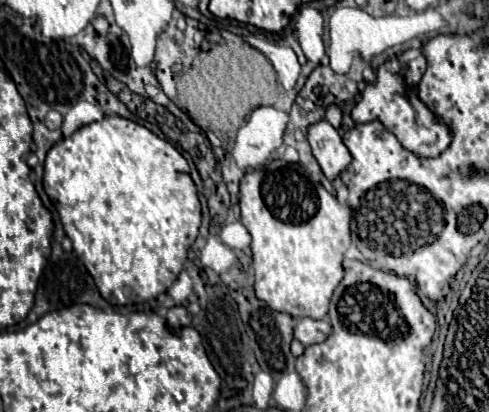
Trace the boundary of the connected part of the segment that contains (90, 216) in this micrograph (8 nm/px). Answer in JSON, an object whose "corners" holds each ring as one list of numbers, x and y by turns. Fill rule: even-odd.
{"corners":[[120,116,82,126,52,146,44,164,44,190,60,214,76,256,94,278,102,298,114,306,146,302,166,292,184,268,202,220,186,158,170,142]]}

